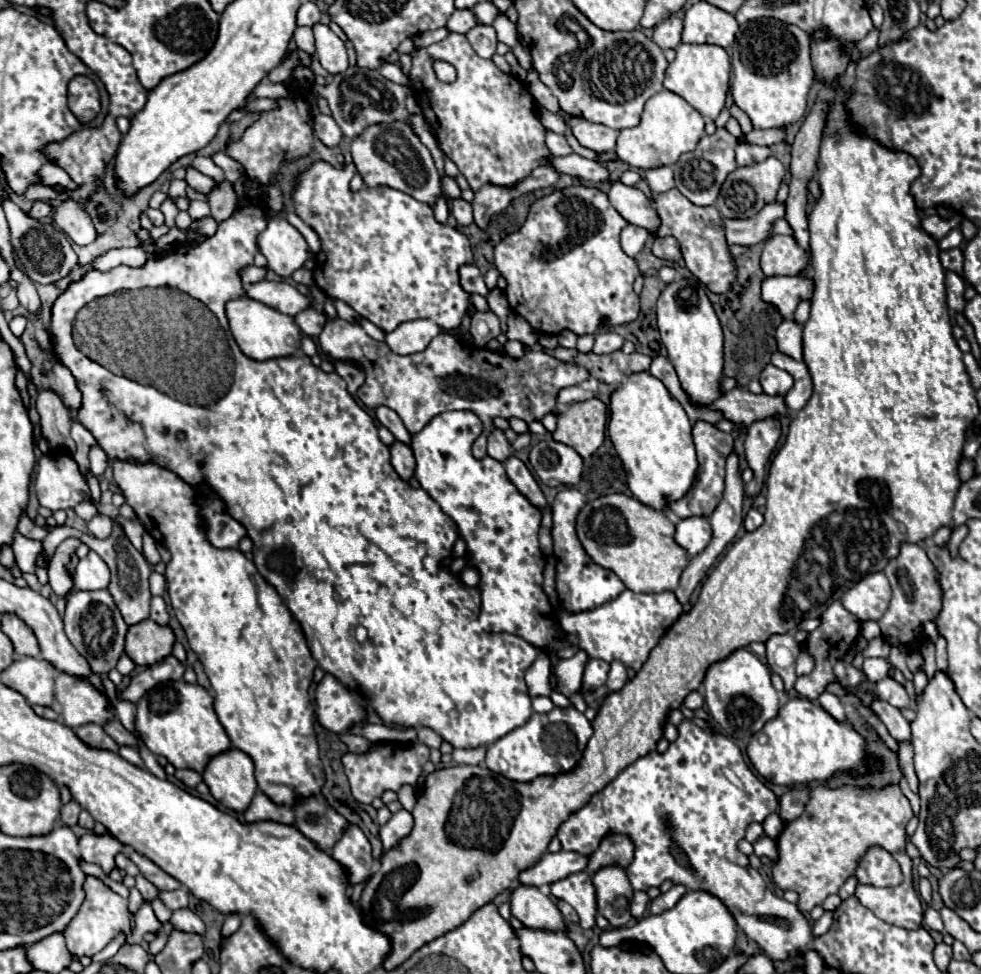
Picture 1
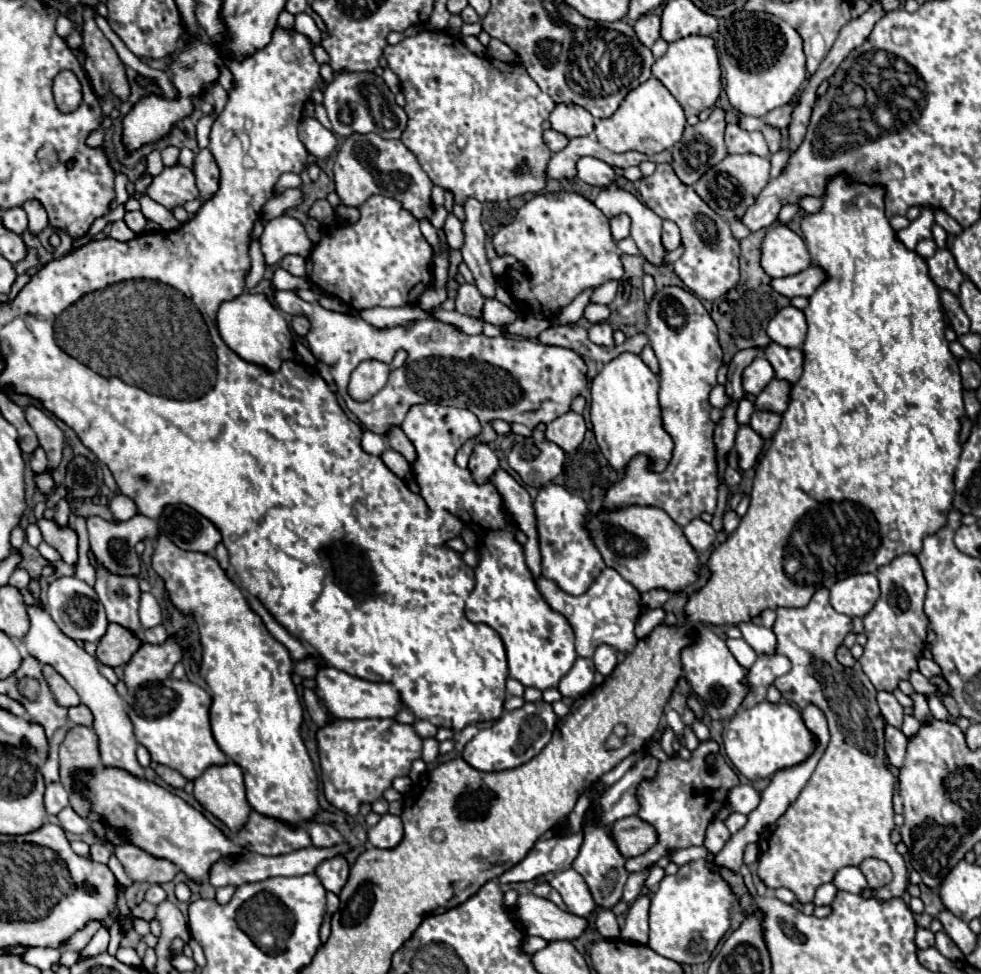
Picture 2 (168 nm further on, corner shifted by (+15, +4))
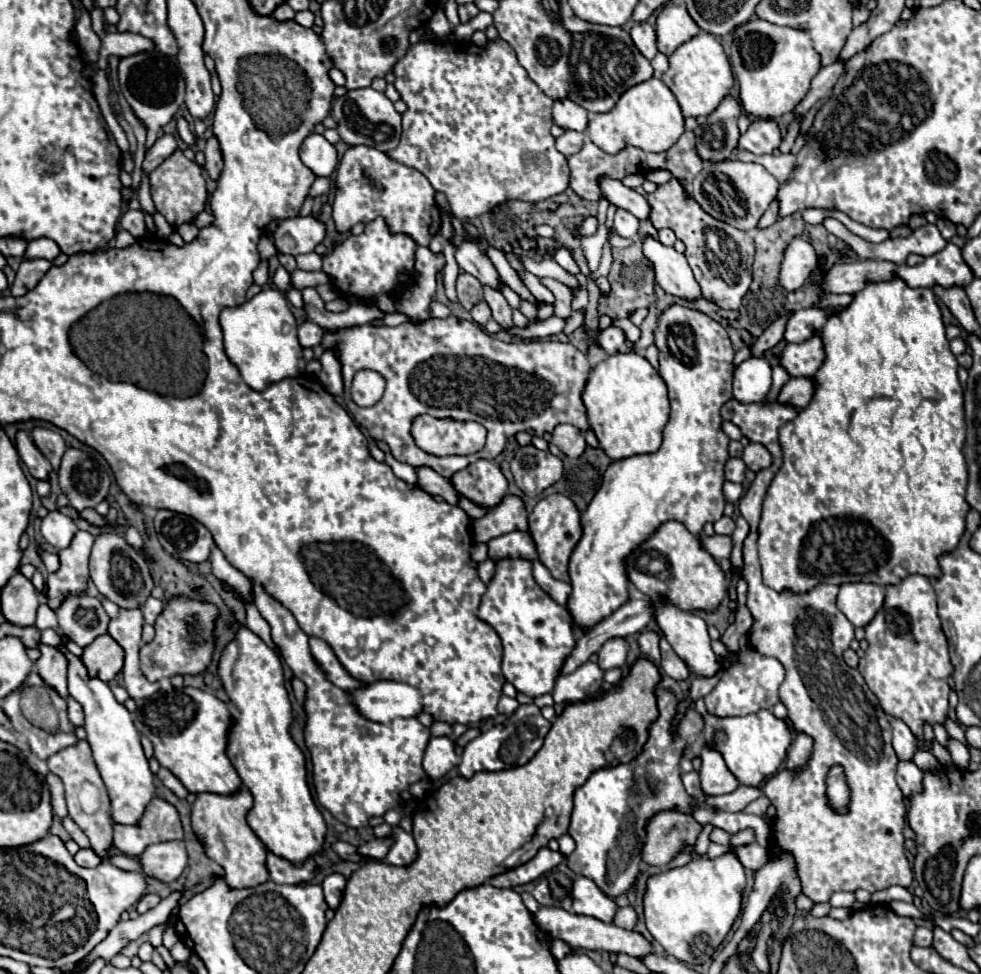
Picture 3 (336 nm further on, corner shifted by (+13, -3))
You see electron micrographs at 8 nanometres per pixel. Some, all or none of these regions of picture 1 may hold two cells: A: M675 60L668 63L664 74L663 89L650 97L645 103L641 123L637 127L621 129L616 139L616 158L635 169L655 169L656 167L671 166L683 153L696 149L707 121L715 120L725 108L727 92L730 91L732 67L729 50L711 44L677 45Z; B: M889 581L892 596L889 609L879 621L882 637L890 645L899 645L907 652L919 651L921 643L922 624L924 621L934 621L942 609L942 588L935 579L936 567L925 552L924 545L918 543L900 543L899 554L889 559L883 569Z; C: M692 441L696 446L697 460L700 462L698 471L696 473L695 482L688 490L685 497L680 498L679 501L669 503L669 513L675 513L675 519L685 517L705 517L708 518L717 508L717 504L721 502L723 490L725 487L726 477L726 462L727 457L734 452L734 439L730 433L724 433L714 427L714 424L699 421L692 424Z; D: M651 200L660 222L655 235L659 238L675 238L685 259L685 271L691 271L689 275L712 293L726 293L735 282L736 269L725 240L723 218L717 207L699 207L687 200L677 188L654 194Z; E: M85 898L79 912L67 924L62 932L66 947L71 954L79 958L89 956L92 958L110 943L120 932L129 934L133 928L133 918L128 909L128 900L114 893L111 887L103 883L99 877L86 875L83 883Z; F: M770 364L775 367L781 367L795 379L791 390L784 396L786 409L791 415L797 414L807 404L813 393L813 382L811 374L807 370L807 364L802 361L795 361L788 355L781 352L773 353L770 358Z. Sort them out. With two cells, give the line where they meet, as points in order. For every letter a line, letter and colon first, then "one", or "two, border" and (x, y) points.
A: two, border (664, 88), (678, 94), (707, 120)
B: one
C: one
D: one
E: one
F: one

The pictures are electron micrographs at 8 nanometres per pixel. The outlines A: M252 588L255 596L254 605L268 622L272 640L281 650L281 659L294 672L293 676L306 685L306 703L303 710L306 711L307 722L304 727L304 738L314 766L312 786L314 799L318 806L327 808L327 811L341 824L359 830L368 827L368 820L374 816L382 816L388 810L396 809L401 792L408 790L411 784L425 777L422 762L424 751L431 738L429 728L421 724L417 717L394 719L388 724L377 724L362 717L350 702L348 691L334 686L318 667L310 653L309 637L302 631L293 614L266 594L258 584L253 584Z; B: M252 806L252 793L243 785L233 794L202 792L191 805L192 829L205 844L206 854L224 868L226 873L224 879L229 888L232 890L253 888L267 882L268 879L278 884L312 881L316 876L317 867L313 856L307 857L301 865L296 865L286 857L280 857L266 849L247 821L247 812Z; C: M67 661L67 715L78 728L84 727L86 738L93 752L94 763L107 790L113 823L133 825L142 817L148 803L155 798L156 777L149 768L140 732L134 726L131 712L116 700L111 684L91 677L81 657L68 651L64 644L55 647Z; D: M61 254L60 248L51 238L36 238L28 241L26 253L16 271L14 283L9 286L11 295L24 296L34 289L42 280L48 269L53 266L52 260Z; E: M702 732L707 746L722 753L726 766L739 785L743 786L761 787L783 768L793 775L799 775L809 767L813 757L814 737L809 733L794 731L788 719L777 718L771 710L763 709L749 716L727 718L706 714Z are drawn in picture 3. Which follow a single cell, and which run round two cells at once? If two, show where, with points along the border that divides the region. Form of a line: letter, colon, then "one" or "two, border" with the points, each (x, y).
A: one
B: two, border (267, 849), (265, 852), (265, 867), (269, 878)
C: two, border (69, 695), (81, 706), (84, 716), (83, 726)
D: two, border (22, 258), (42, 257), (51, 263)
E: two, border (794, 731), (791, 744), (786, 752), (784, 767)

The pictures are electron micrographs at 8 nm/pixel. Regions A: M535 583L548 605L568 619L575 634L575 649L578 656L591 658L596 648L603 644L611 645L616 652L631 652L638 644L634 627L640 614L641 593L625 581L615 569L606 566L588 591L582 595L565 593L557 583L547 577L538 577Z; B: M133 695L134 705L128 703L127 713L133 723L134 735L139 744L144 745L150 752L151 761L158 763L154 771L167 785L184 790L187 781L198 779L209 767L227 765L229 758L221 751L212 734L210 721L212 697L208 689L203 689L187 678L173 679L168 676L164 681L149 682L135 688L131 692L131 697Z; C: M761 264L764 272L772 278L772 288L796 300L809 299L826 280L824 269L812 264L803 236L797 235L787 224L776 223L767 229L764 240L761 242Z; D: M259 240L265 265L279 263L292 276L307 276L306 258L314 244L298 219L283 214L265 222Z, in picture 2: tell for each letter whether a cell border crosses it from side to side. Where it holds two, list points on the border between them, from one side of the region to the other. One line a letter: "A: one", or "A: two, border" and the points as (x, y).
A: one
B: two, border (158, 764), (170, 766), (187, 780)
C: two, border (811, 264), (795, 274), (772, 278)
D: two, border (305, 258), (299, 254), (287, 254), (279, 262)

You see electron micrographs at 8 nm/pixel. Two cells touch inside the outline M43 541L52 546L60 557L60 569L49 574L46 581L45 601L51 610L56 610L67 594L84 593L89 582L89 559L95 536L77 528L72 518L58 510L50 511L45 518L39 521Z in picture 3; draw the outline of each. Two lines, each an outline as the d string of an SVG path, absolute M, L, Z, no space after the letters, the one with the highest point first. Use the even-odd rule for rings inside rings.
M58 510L50 511L39 521L43 541L52 546L55 551L65 551L72 543L74 535L79 532L72 518Z
M80 530L65 551L57 551L60 569L49 574L46 581L45 601L56 610L67 594L84 593L89 582L89 559L95 536Z

